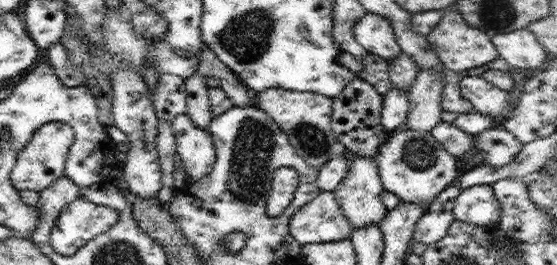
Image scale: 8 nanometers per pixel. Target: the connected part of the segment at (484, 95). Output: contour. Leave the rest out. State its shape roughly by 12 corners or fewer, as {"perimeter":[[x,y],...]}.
{"perimeter":[[481,75],[462,77],[462,96],[476,111],[504,120],[510,92]]}

